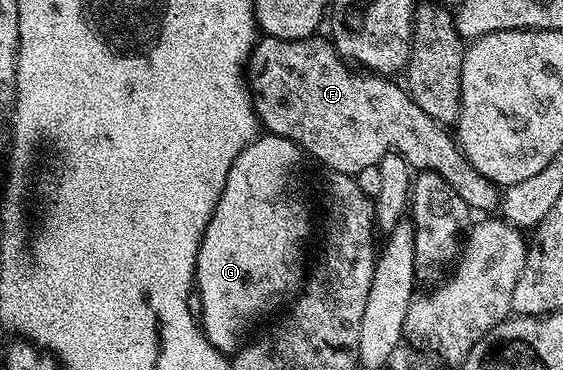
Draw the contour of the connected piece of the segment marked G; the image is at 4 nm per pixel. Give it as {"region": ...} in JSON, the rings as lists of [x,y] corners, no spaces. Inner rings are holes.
{"region":[[[259,135],[239,152],[237,159],[233,159],[233,167],[229,167],[221,199],[201,239],[194,280],[201,299],[201,328],[221,354],[234,354],[244,344],[246,333],[274,309],[282,310],[304,284],[305,262],[298,254],[312,236],[313,213],[307,210],[307,201],[299,190],[298,173],[303,169],[303,161],[305,154],[294,141]]]}

